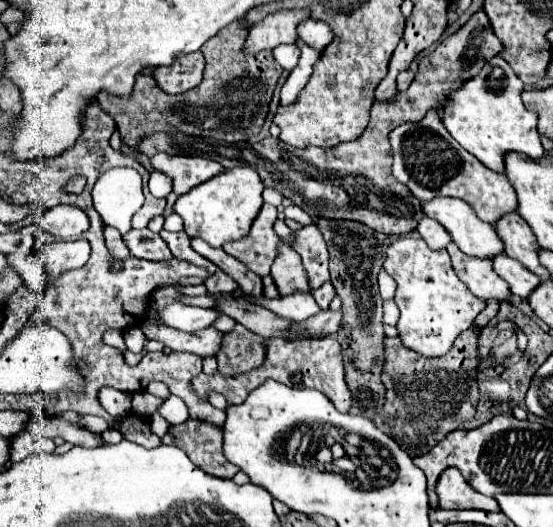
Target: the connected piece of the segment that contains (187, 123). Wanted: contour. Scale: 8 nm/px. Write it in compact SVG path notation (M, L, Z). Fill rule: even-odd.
M237 19L217 37L209 39L209 43L201 47L207 59L203 81L187 93L169 95L157 87L151 75L145 73L137 75L129 97L119 97L101 91L97 95L97 101L115 119L117 129L121 133L121 141L127 143L131 149L137 149L137 143L145 135L157 131L181 131L185 135L211 137L227 143L253 139L265 123L273 91L283 69L275 61L271 51L245 55L243 43L247 35L249 27L243 23L243 19Z

